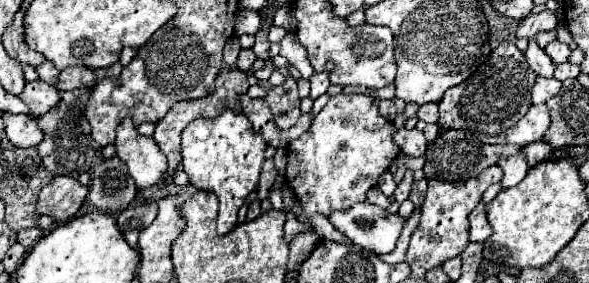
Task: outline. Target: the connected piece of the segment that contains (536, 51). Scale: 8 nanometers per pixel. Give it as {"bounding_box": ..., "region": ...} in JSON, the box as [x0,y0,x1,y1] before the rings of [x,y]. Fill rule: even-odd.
{"bounding_box":[525,40,555,78],"region":[[[535,40],[529,42],[529,48],[525,52],[525,58],[527,58],[529,66],[537,72],[537,76],[545,76],[545,78],[551,78],[553,76],[555,64],[547,56],[547,52],[543,48],[539,48],[539,44]]]}

